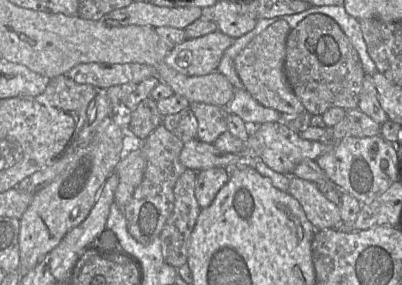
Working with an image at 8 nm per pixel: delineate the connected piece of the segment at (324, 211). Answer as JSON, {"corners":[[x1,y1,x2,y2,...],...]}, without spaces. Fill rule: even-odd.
{"corners":[[290,176,288,193,300,203,315,230,332,229,341,221,339,206,329,201,316,183]]}

